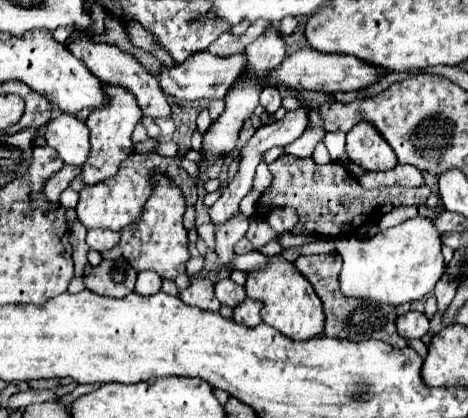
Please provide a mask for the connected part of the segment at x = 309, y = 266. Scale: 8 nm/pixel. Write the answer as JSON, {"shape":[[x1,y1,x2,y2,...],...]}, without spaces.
{"shape":[[338,253,328,255,310,255,300,257,296,263,296,269,312,283,316,295,320,297,326,313,326,337,336,339,348,339,348,341,362,341,362,339,380,339,380,341,394,341,404,339,396,331,396,309,390,309,388,305,374,305,372,301,358,301,354,297,344,297,338,289,338,273,342,267,342,257]]}

